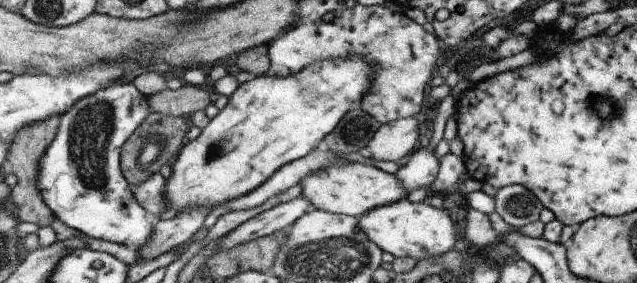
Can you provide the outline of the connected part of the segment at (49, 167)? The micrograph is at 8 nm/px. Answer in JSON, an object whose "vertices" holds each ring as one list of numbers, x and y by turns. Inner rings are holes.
{"vertices":[[130,83,111,86,107,90,95,92,93,96,85,96,85,100,79,100,75,108,71,108,60,118,57,138,53,140,48,155,41,160,39,188,49,208,67,227,72,227,93,239,123,245,127,249,138,251,149,244,149,240,156,234,157,221,137,201,134,187,124,176,121,160,125,144,152,113,153,108,149,106,145,94]]}

